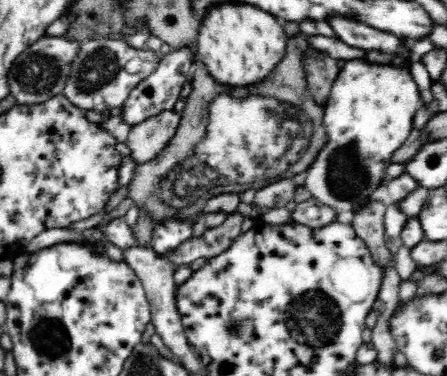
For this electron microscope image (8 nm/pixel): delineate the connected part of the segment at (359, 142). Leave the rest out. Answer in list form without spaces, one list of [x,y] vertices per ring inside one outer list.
[[[352,59],[352,60],[347,60],[344,64],[344,66],[340,69],[340,73],[337,76],[336,82],[333,84],[333,87],[331,88],[329,97],[326,99],[324,103],[324,116],[322,119],[322,126],[325,127],[325,133],[326,133],[326,140],[324,141],[324,144],[320,147],[320,150],[316,153],[316,156],[314,157],[314,160],[309,164],[309,167],[306,169],[307,173],[305,173],[305,182],[304,186],[309,190],[309,195],[312,195],[315,199],[318,199],[323,205],[328,205],[335,211],[336,213],[336,220],[338,220],[339,223],[344,223],[347,225],[347,223],[353,222],[353,215],[357,213],[357,211],[361,211],[371,199],[373,199],[373,195],[375,195],[375,191],[379,189],[380,187],[383,186],[383,183],[385,182],[385,173],[387,173],[387,167],[389,165],[393,164],[393,157],[395,157],[395,153],[398,153],[401,150],[401,147],[403,147],[404,143],[407,142],[407,139],[409,139],[409,135],[411,135],[413,131],[413,119],[415,119],[415,115],[417,113],[417,110],[420,108],[420,106],[424,103],[424,101],[421,98],[421,92],[419,92],[419,87],[417,84],[415,84],[415,81],[413,80],[410,72],[410,66],[409,65],[409,71],[403,69],[402,67],[397,67],[393,63],[389,63],[387,65],[381,65],[379,63],[371,63],[369,61],[363,61],[362,59]]]

